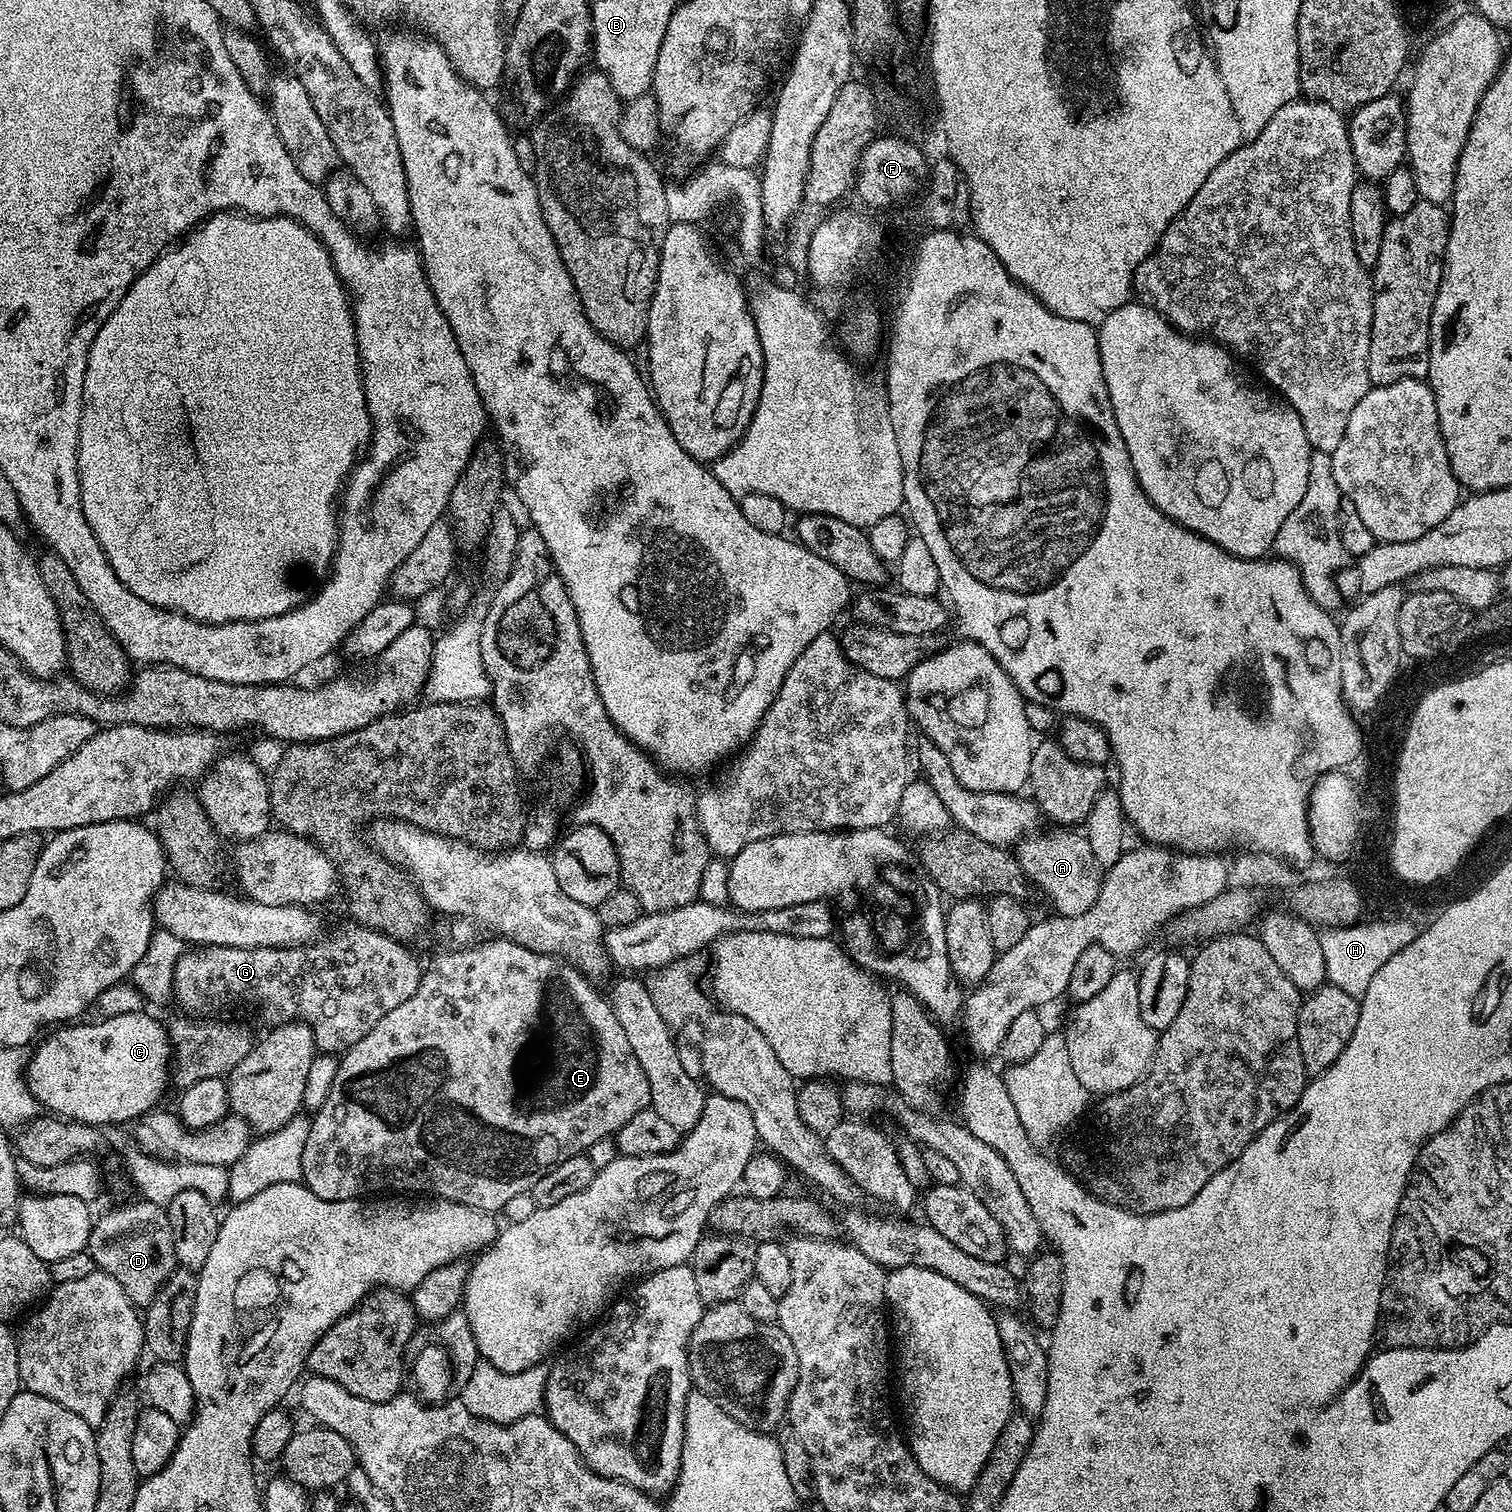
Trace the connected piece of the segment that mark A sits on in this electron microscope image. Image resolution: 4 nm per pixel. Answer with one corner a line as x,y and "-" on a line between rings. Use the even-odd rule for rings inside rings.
1076,830
1052,831
1056,832
1037,831
1025,836
1014,855
1022,866
1029,885
1036,887
1037,884
1052,899
1052,904
1056,907
1053,909
1059,915
1077,916
1094,906
1100,893
1102,869
1096,864
1090,842
1084,834

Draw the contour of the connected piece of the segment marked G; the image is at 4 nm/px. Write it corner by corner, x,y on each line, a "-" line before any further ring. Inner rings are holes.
351,926
345,932
340,932
337,936
332,936
329,940
321,939
319,942
310,943
304,947
288,947
288,948
231,948
226,945
203,945
192,946
185,950
178,958
177,966
174,967
172,996
174,1000
181,1004
185,1013
191,1014
196,1018
212,1018
223,1010
227,1004
253,1004
260,1011
262,1019
268,1023
268,1026
279,1026
282,1024
291,1024
293,1022
303,1022
314,1034
316,1039
316,1047
324,1054
343,1054
348,1049
353,1048
359,1040
366,1038
366,1034
370,1034
370,1030
374,1030
374,1026
378,1026
378,1022
382,1022
382,1018
386,1018
386,1014
390,1014
390,1010
394,1010
394,1006
402,1006
402,1002
406,1002
406,998
410,998
414,994
414,990
418,990
420,978
422,975
422,964
416,961
416,956
411,952
411,947
405,946
401,941
393,940
391,936
384,935
383,932
373,932
371,928
363,926

